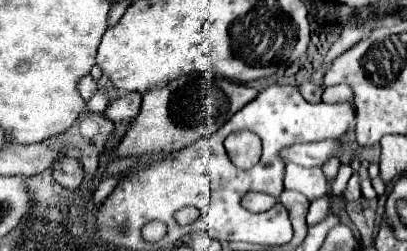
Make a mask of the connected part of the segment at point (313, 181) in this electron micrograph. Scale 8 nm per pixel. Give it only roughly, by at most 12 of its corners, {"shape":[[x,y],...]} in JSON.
{"shape":[[295,163],[285,169],[285,189],[309,201],[327,195],[321,169]]}

